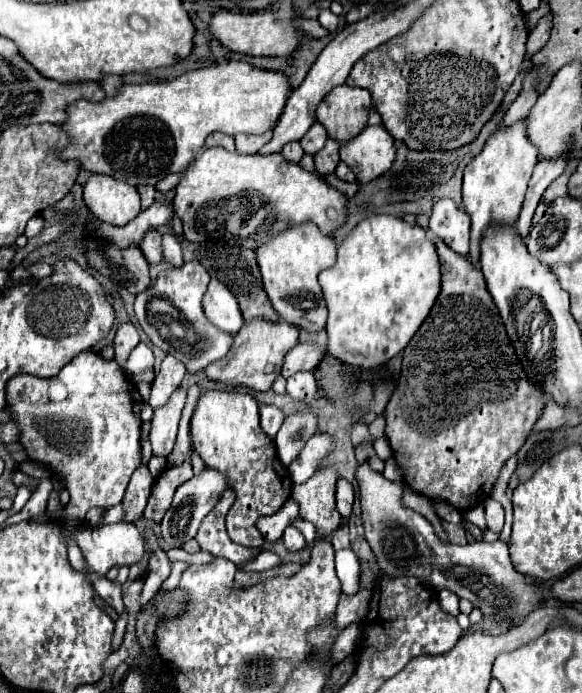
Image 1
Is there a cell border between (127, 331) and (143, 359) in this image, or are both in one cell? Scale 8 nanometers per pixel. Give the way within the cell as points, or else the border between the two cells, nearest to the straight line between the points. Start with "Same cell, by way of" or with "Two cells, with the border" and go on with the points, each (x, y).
Two cells, with the border (124, 369), (127, 359), (129, 358), (129, 353), (131, 353), (131, 351), (142, 340)

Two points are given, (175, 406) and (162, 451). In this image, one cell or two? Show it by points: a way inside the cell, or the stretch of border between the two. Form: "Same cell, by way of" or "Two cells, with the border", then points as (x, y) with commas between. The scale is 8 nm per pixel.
Same cell, by way of (159, 446)

